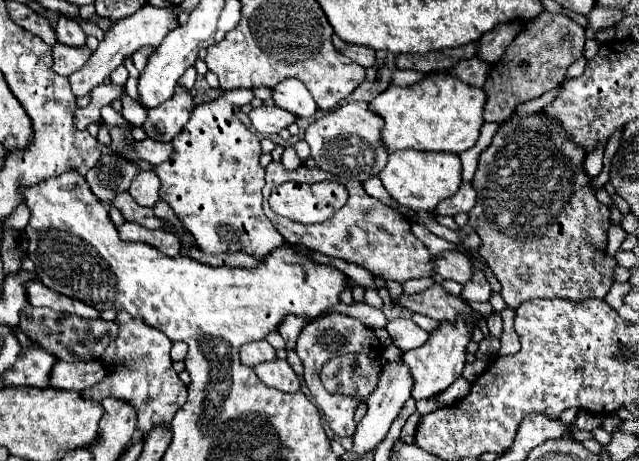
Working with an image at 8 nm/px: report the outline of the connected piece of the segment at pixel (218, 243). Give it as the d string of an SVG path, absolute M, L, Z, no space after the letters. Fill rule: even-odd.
M228 90L214 102L200 104L192 110L190 122L178 138L174 138L174 152L170 160L154 166L154 174L160 178L160 200L166 202L184 228L196 238L196 244L206 254L222 254L222 252L246 252L254 258L264 258L270 250L284 244L282 234L274 228L274 224L266 218L262 210L262 186L264 186L264 168L258 164L262 154L260 140L254 132L250 132L234 114L234 106L250 104L254 98L252 90Z

